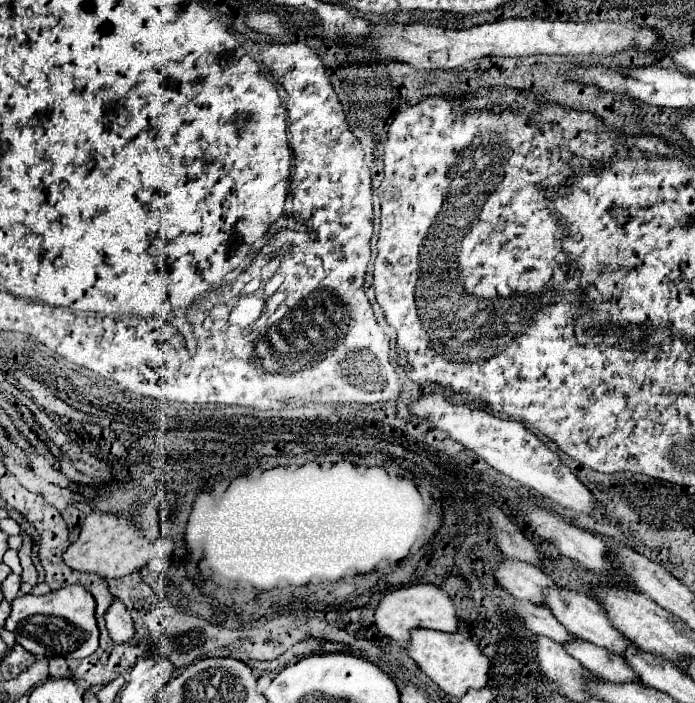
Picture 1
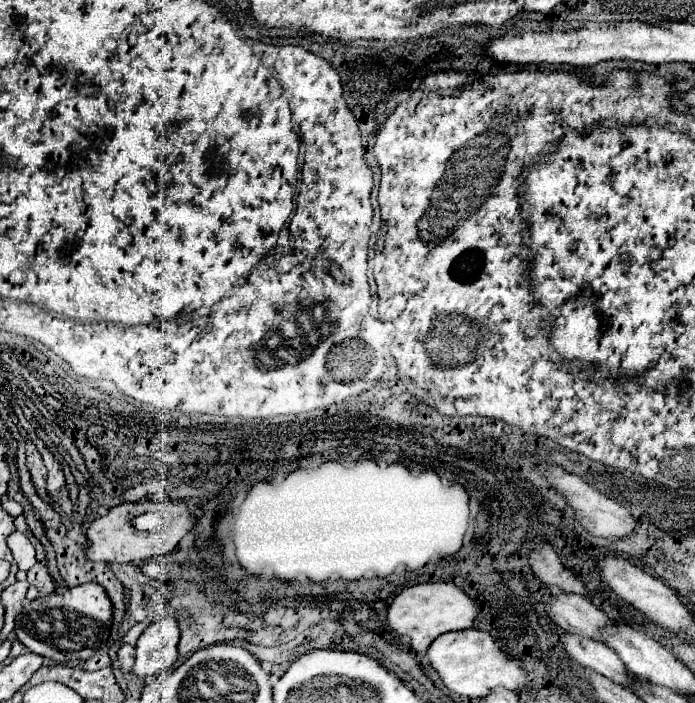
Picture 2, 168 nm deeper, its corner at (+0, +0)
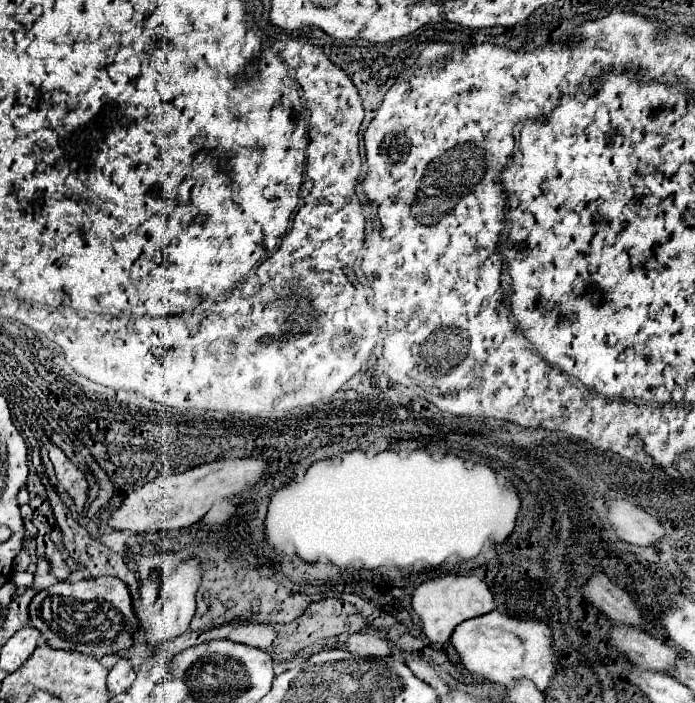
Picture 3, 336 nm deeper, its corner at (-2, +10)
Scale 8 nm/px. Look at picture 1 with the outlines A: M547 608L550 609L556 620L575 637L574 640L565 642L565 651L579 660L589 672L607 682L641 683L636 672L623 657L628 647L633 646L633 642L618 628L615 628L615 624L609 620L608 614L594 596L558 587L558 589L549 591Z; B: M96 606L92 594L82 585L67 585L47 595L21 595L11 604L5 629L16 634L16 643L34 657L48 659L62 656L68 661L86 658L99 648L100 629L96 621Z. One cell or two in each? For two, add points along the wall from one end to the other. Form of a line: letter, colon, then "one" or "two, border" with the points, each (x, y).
A: two, border (575, 638), (586, 639), (612, 653), (622, 656)
B: one

